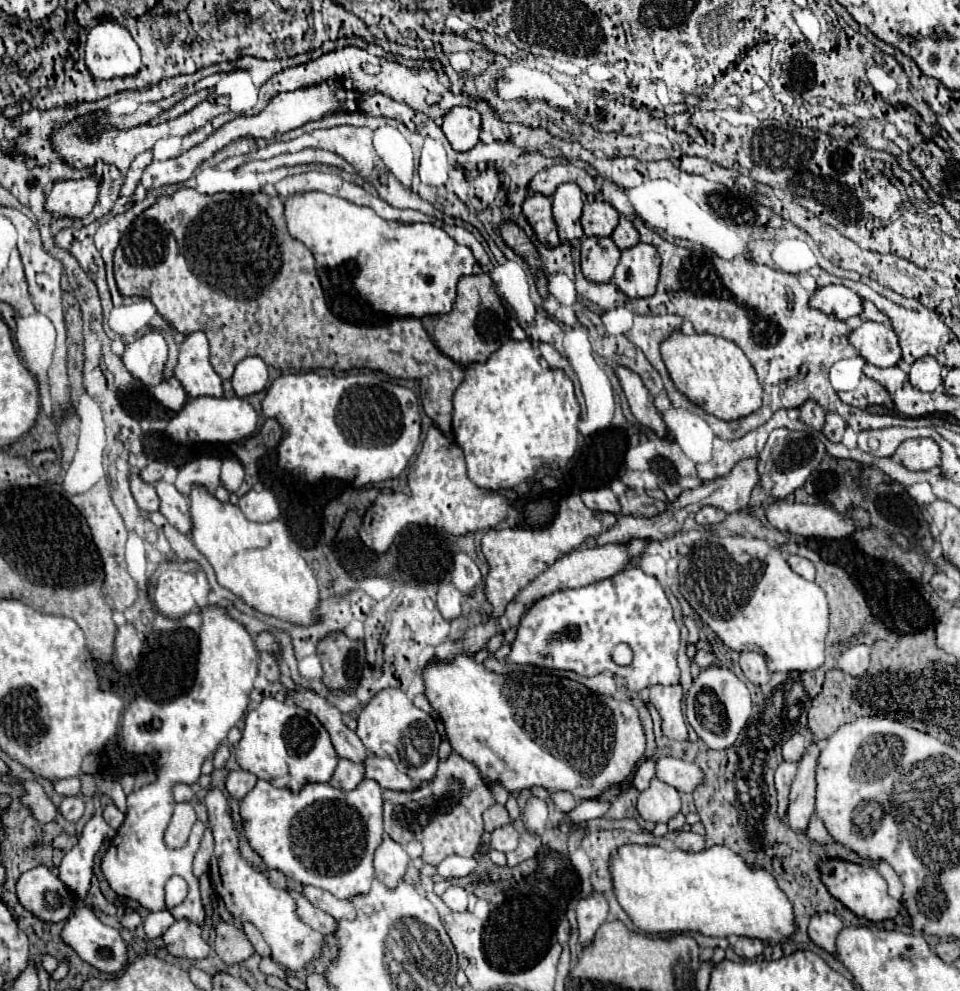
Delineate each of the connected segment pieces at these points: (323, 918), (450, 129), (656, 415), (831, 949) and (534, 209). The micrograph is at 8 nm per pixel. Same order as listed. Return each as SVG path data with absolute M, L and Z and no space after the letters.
M292 894L292 898L294 898L296 904L298 904L298 916L300 916L308 926L312 926L314 930L318 930L318 932L324 934L324 936L336 932L336 926L338 926L338 920L336 920L336 918L332 918L330 914L322 912L322 910L316 908L316 906L312 906L302 894Z
M466 106L452 108L444 116L444 122L440 128L456 152L466 152L480 142L478 138L480 114L472 108L466 108Z
M616 366L616 376L620 378L622 390L624 390L626 398L628 398L630 410L636 416L636 420L642 426L650 428L652 432L656 432L656 436L660 440L672 440L672 434L670 434L668 426L664 424L662 414L656 410L654 402L650 402L650 394L648 394L646 386L642 384L640 376L634 374L632 370L624 368L624 366Z
M814 914L808 924L808 938L818 948L836 956L836 936L844 928L844 922L836 914Z
M542 194L528 196L522 204L522 214L526 216L532 230L536 232L538 240L544 246L554 248L560 244L558 230L556 230L556 224L552 220L552 200L548 196L542 196Z

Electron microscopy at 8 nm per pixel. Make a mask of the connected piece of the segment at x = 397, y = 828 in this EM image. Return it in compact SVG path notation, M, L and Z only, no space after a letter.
M458 754L440 762L438 774L432 782L414 792L384 790L384 832L402 846L418 840L424 846L422 860L438 866L446 856L472 856L478 850L484 832L482 812L494 804L486 782L478 768Z

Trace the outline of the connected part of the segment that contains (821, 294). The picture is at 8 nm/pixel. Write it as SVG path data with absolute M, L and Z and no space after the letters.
M828 284L814 292L808 306L836 320L848 320L862 312L862 298L842 284Z

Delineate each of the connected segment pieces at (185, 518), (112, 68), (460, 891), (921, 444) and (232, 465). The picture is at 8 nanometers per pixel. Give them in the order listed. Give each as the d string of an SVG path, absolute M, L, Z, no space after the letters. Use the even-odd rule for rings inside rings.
M158 480L154 486L160 496L160 512L180 534L188 536L192 532L192 520L188 514L188 498L182 496L174 488L174 484L168 484L164 480Z
M104 20L88 32L84 60L94 80L136 76L140 48L126 28L114 20Z
M450 886L444 894L442 894L442 900L448 908L452 910L458 910L458 908L466 908L468 904L468 894L464 892L464 888L460 886Z
M916 438L916 440L904 440L896 452L894 452L896 460L912 470L930 470L940 466L940 448L932 438Z
M235 456L224 459L221 467L221 484L228 492L236 492L244 481L245 471Z

